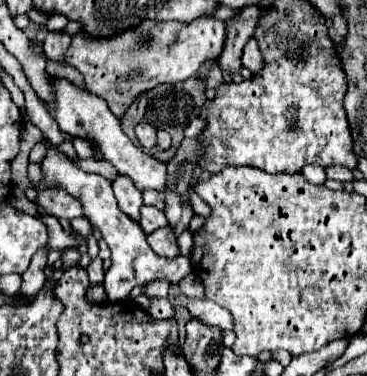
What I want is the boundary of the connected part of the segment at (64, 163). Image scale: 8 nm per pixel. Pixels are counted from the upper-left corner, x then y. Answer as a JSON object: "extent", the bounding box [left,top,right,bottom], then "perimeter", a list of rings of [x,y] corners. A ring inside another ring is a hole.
{"extent":[41,141,193,301],"perimeter":[[[45,141],[45,145],[47,145],[45,147],[47,153],[45,153],[45,159],[41,161],[43,181],[55,183],[57,189],[63,189],[69,195],[73,195],[75,199],[79,199],[81,205],[83,205],[85,219],[95,229],[101,231],[105,243],[111,249],[111,267],[109,267],[109,271],[105,273],[105,279],[103,279],[103,287],[105,287],[105,293],[107,293],[109,301],[123,301],[135,285],[145,285],[153,279],[181,281],[185,275],[189,275],[193,271],[191,257],[177,255],[175,259],[163,259],[151,249],[151,245],[147,243],[147,235],[141,229],[141,225],[117,207],[115,195],[113,195],[113,189],[111,189],[111,181],[107,181],[103,175],[81,171],[65,153],[61,153],[57,149],[57,145],[53,145],[49,141]]]}

